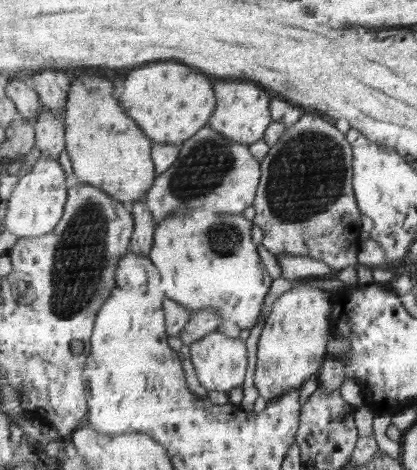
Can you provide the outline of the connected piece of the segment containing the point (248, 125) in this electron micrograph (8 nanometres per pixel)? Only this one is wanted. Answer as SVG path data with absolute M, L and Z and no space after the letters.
M219 82L215 86L219 96L219 108L211 117L210 124L228 139L252 145L266 135L270 124L274 122L271 112L273 98L265 88L253 82Z

